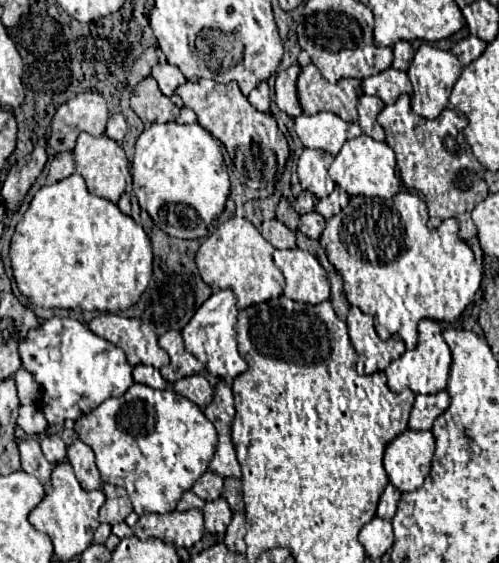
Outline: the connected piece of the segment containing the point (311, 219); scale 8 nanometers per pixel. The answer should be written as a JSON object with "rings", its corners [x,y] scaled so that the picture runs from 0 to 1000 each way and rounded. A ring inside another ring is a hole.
{"rings":[[[629,373],[617,377],[617,380],[609,380],[609,384],[601,387],[597,409],[601,409],[605,416],[613,416],[617,423],[633,426],[633,423],[645,416],[645,409],[649,409],[649,387],[645,387],[645,380],[637,380],[637,377],[629,377]]]}

